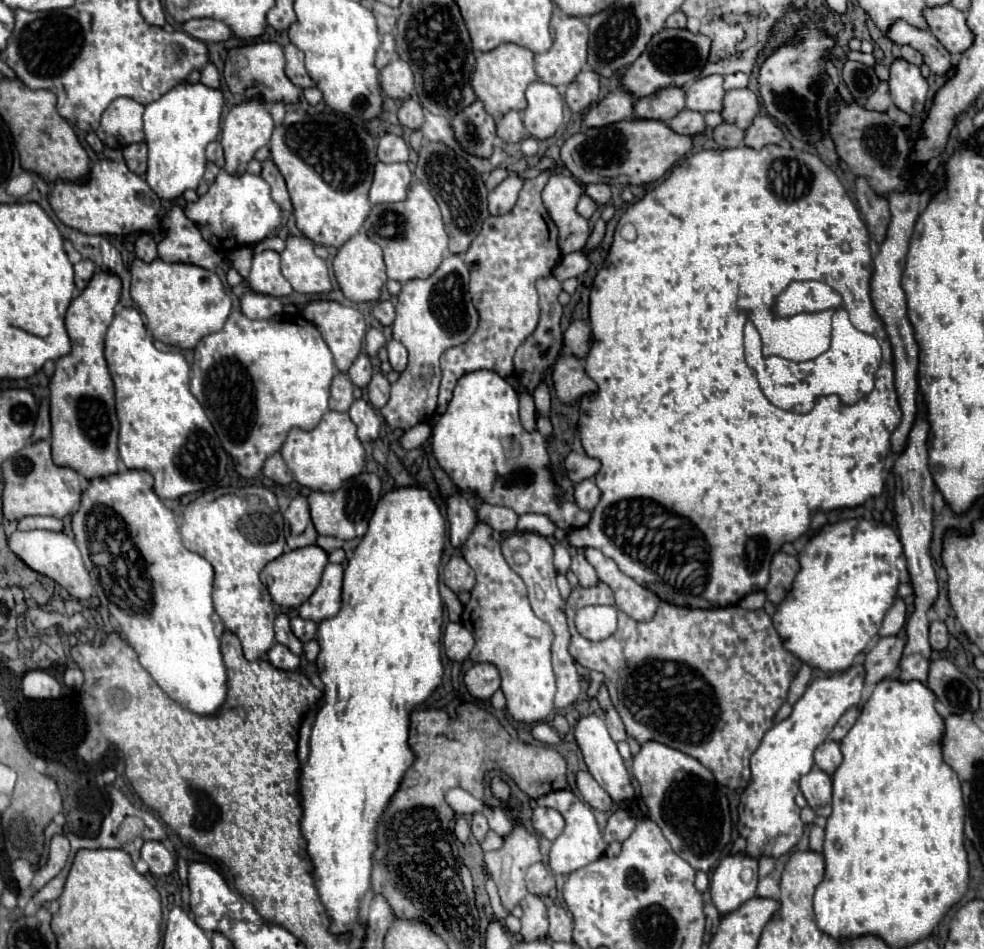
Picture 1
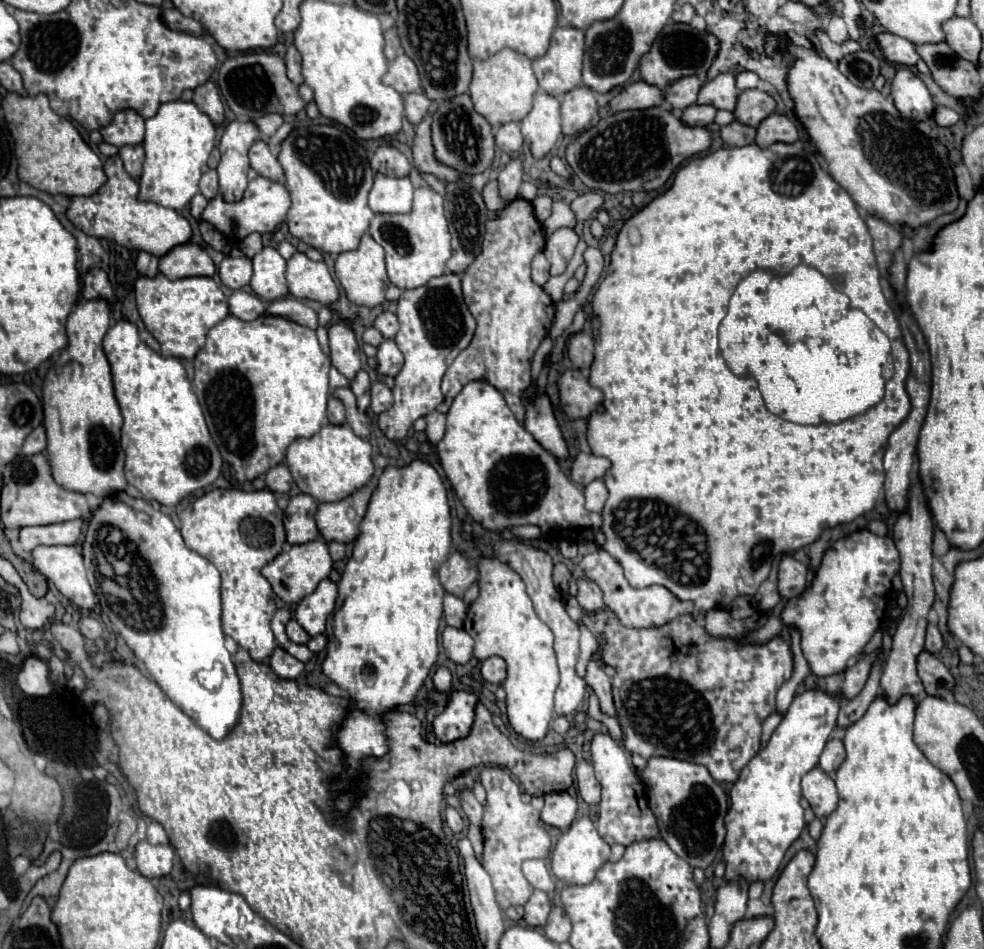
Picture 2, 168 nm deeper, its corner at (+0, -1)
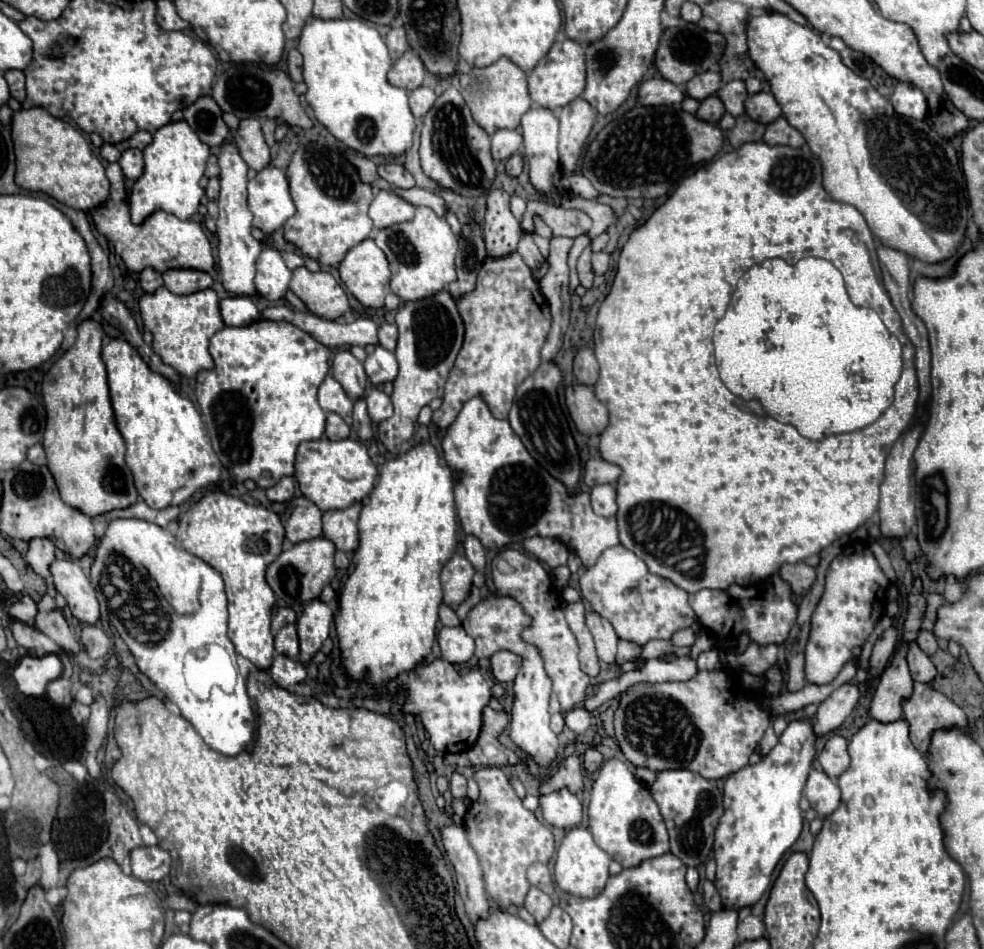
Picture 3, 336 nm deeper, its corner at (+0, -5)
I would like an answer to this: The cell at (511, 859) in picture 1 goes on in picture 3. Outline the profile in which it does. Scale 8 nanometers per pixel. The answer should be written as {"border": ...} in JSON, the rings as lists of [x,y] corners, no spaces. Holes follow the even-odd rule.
{"border":[[[480,768],[476,770],[474,780],[478,782],[480,798],[470,804],[464,826],[466,836],[482,864],[488,896],[500,908],[522,906],[530,890],[530,884],[526,880],[526,868],[534,862],[546,864],[552,858],[556,850],[554,836],[550,828],[538,822],[534,812],[524,808],[522,800],[510,786],[508,776],[500,768]]]}

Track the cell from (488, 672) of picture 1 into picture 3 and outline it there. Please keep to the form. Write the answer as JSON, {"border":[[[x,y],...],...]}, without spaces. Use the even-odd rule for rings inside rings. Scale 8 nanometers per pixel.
{"border":[[[496,652],[490,658],[490,664],[492,664],[492,674],[500,684],[512,684],[520,668],[520,656],[512,652]]]}

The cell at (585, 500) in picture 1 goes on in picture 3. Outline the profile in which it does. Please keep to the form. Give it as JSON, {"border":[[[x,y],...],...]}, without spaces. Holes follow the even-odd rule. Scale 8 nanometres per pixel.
{"border":[[[598,484],[590,492],[592,510],[598,516],[614,516],[616,514],[616,486],[614,484]]]}

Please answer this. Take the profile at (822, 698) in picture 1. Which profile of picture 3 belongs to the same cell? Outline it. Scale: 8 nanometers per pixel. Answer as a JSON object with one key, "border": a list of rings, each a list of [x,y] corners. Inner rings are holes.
{"border":[[[792,720],[784,734],[778,738],[778,744],[772,752],[760,760],[758,764],[744,766],[742,770],[730,774],[724,782],[724,816],[716,828],[714,842],[714,860],[716,860],[716,880],[714,886],[722,896],[724,908],[740,910],[744,906],[752,906],[760,900],[760,896],[768,890],[772,872],[786,850],[794,846],[802,832],[802,810],[798,800],[802,798],[802,790],[812,768],[812,760],[816,756],[816,734],[812,720]]]}

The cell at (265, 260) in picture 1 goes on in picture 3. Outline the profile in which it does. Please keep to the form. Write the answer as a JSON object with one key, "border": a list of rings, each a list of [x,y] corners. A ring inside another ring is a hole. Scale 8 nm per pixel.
{"border":[[[264,248],[256,260],[256,290],[266,300],[280,300],[288,292],[292,272],[286,268],[282,254],[274,248]]]}

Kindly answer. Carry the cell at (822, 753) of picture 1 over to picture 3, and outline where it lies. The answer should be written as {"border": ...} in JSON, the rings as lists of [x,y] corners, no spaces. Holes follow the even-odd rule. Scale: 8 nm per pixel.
{"border":[[[832,736],[832,738],[826,742],[826,746],[824,746],[824,750],[820,752],[820,756],[818,756],[824,772],[826,772],[826,774],[830,776],[830,780],[834,780],[834,782],[836,782],[836,778],[838,778],[838,776],[848,768],[848,764],[850,764],[850,756],[848,756],[848,752],[846,752],[846,746],[848,746],[848,742],[846,742],[842,736]]]}

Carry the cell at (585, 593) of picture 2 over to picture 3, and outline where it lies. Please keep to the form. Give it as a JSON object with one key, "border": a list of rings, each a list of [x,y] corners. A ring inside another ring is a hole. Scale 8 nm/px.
{"border":[[[586,610],[586,626],[590,628],[594,642],[596,642],[596,650],[598,650],[598,658],[606,664],[614,664],[616,658],[616,644],[618,644],[618,636],[612,628],[612,624],[608,620],[604,620],[598,612],[594,610]]]}

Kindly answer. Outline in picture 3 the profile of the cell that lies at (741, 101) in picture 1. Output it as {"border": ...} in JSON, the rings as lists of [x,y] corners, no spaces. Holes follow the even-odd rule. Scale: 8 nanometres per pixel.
{"border":[[[758,92],[758,94],[748,96],[744,106],[746,106],[746,114],[754,122],[760,122],[760,124],[770,124],[772,120],[776,120],[782,114],[780,104],[776,102],[776,98],[770,92]]]}

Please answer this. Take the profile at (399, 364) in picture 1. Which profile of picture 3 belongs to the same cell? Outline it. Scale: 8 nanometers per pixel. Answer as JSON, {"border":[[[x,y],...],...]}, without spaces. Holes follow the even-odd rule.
{"border":[[[376,346],[376,350],[366,358],[364,368],[372,384],[392,382],[398,376],[398,362],[396,362],[394,352],[382,346]]]}

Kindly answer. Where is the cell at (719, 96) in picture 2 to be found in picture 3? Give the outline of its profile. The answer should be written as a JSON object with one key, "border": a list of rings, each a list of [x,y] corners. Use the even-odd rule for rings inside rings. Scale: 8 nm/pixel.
{"border":[[[732,80],[728,84],[724,84],[716,96],[722,100],[722,104],[726,106],[726,112],[732,116],[740,116],[744,112],[744,100],[748,96],[744,82],[742,80]]]}

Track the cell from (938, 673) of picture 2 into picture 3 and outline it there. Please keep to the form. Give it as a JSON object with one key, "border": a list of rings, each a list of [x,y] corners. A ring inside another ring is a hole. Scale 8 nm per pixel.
{"border":[[[910,644],[910,648],[908,648],[908,666],[910,666],[910,674],[912,674],[914,682],[930,684],[938,674],[932,660],[916,644]]]}

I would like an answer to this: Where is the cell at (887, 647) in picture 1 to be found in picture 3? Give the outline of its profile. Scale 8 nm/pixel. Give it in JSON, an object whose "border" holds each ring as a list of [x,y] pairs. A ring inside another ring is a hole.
{"border":[[[844,684],[836,688],[820,706],[816,712],[816,734],[824,736],[832,730],[836,730],[848,714],[854,710],[856,702],[860,698],[860,690],[856,684]]]}

